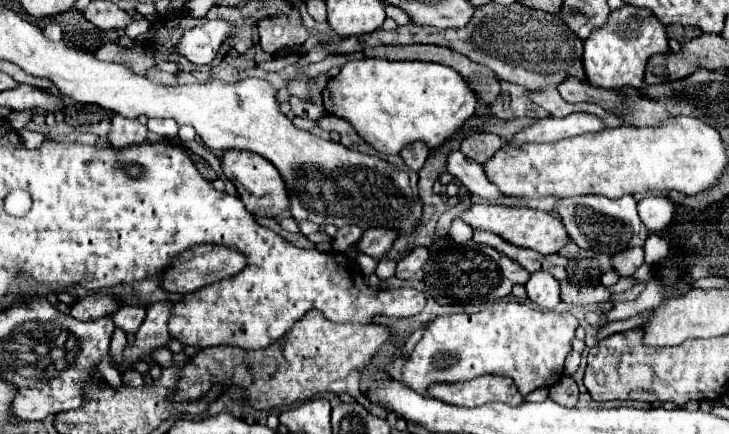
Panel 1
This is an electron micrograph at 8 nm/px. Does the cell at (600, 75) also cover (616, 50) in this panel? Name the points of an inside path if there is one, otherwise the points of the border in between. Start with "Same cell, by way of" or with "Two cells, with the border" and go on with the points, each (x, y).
Same cell, by way of (609, 69)

